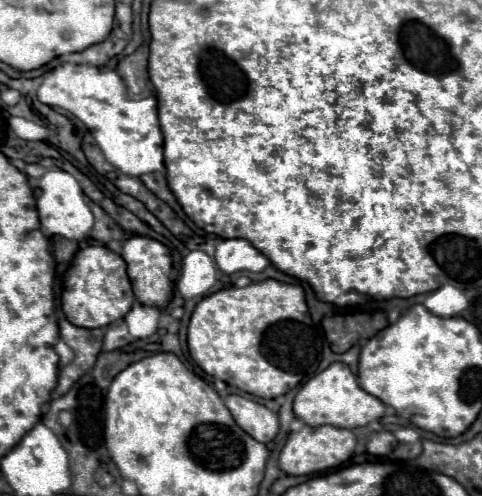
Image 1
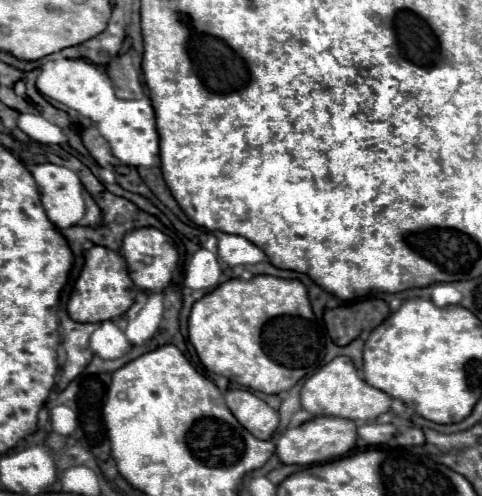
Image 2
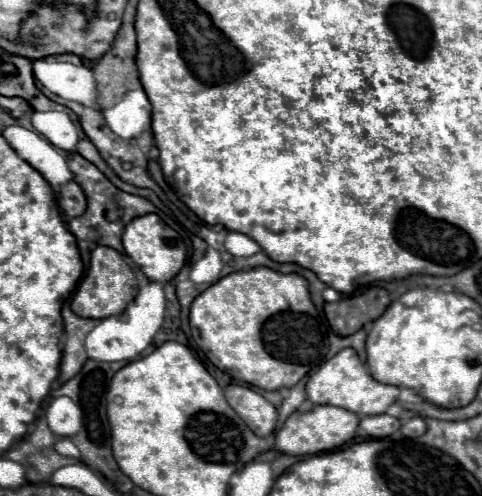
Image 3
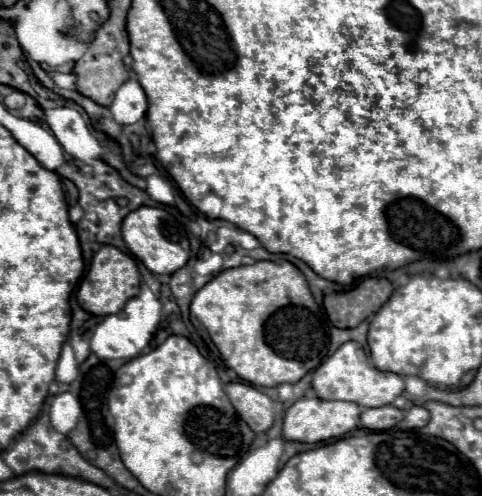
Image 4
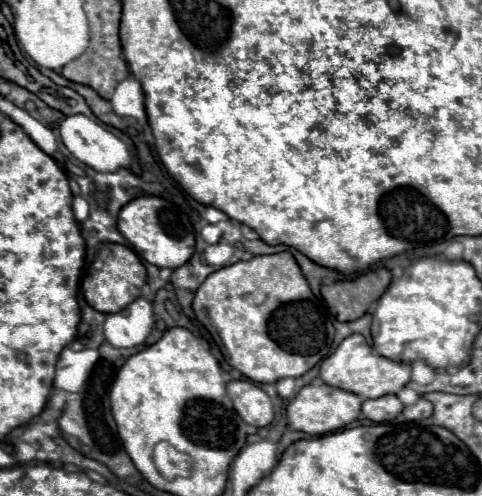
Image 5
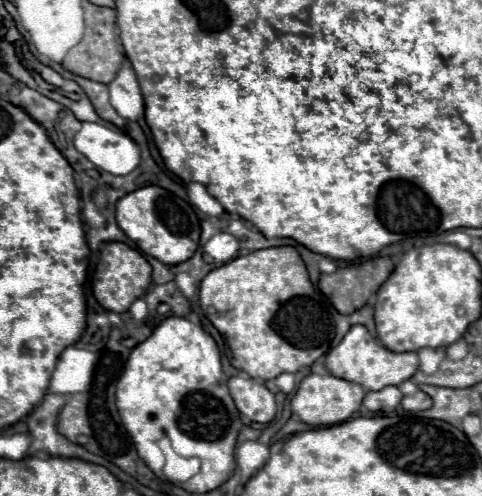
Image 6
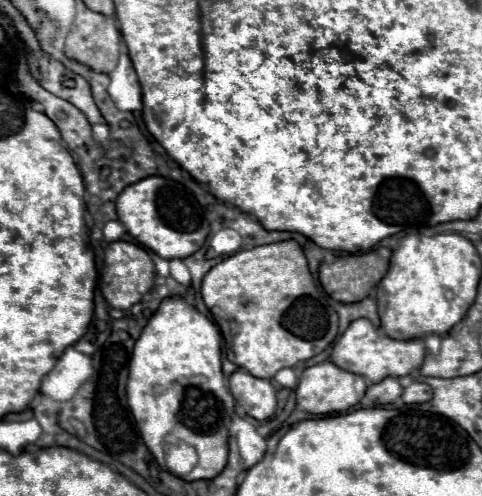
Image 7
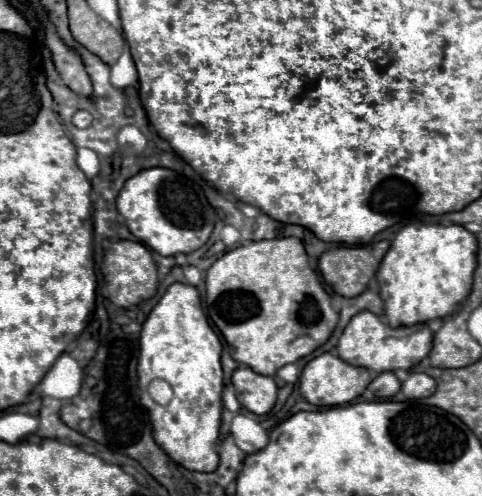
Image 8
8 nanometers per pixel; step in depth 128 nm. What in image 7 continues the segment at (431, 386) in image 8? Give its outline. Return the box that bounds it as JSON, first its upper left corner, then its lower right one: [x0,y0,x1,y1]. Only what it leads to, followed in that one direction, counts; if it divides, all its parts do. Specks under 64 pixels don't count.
[402,382,432,404]

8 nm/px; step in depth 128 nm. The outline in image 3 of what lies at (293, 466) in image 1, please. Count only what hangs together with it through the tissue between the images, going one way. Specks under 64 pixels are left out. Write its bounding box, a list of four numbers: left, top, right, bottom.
[276,406,360,456]

